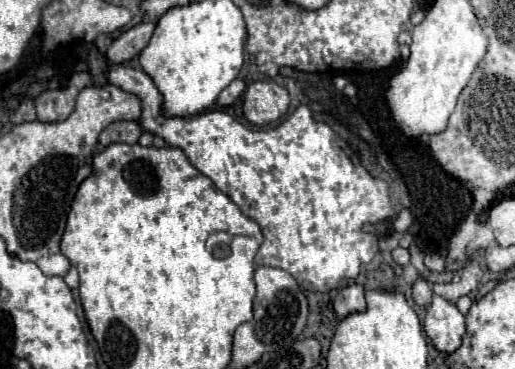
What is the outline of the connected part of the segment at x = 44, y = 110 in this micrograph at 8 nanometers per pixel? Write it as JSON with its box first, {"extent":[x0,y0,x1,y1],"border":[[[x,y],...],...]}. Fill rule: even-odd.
{"extent":[35,72,91,122],"border":[[[87,72],[73,74],[67,88],[59,90],[47,90],[35,100],[37,108],[37,120],[39,122],[59,122],[65,120],[75,106],[77,94],[91,82],[91,76]]]}

